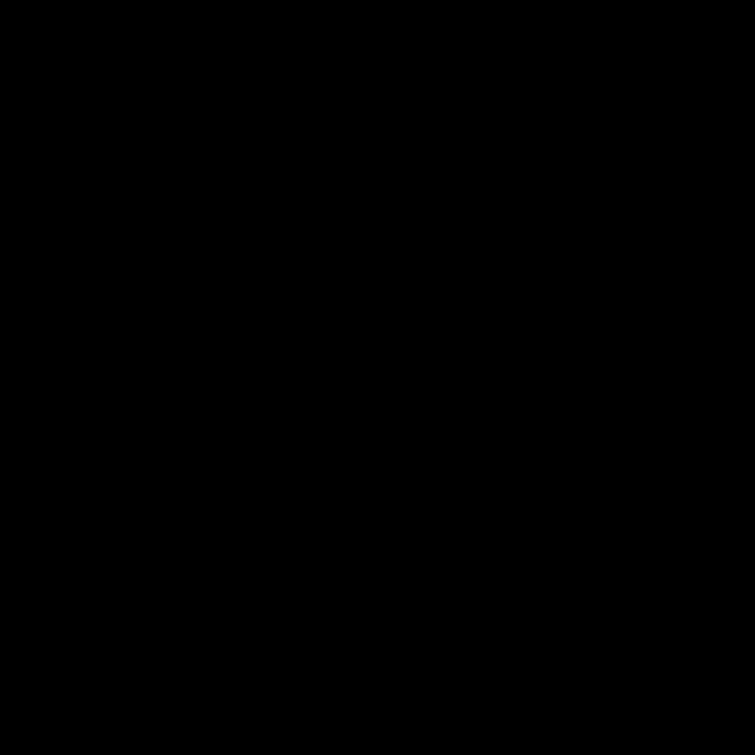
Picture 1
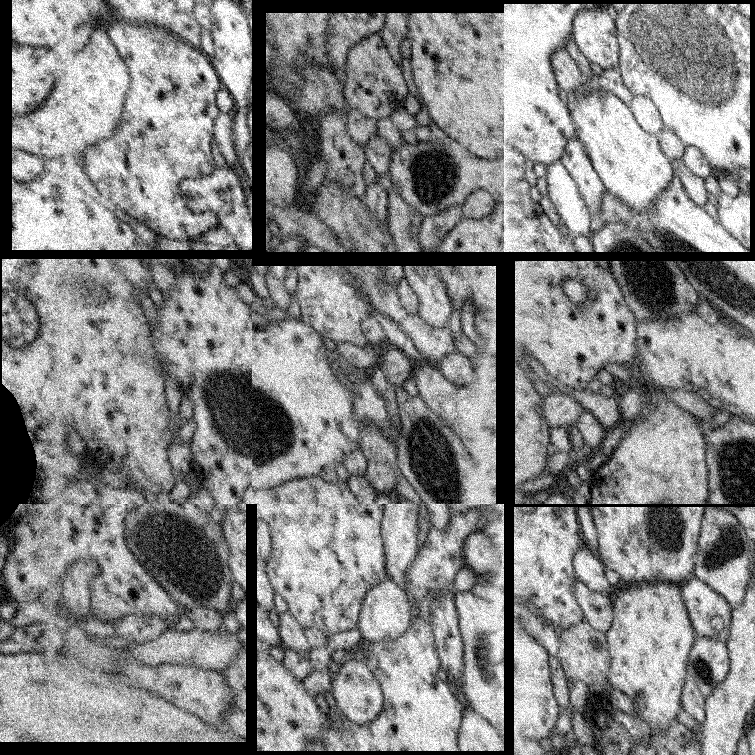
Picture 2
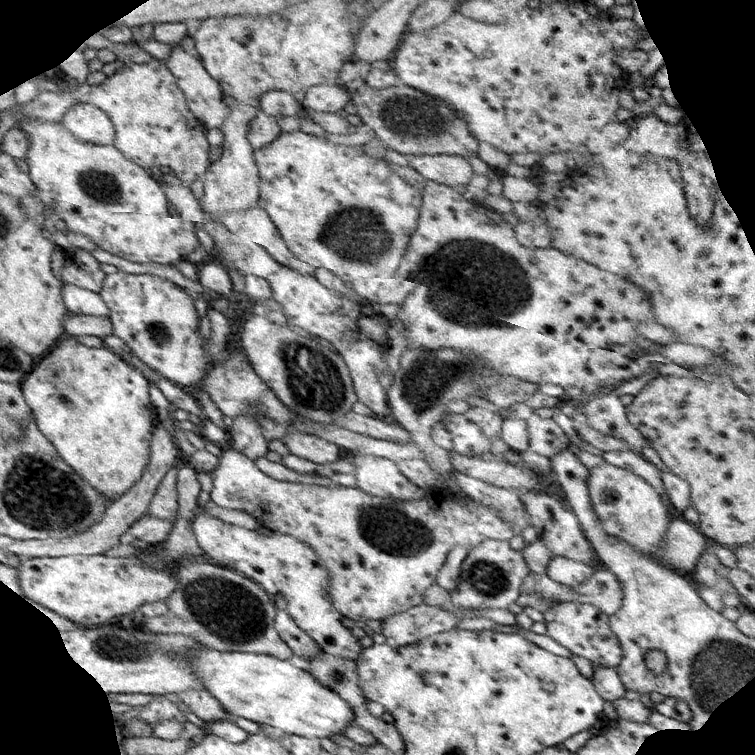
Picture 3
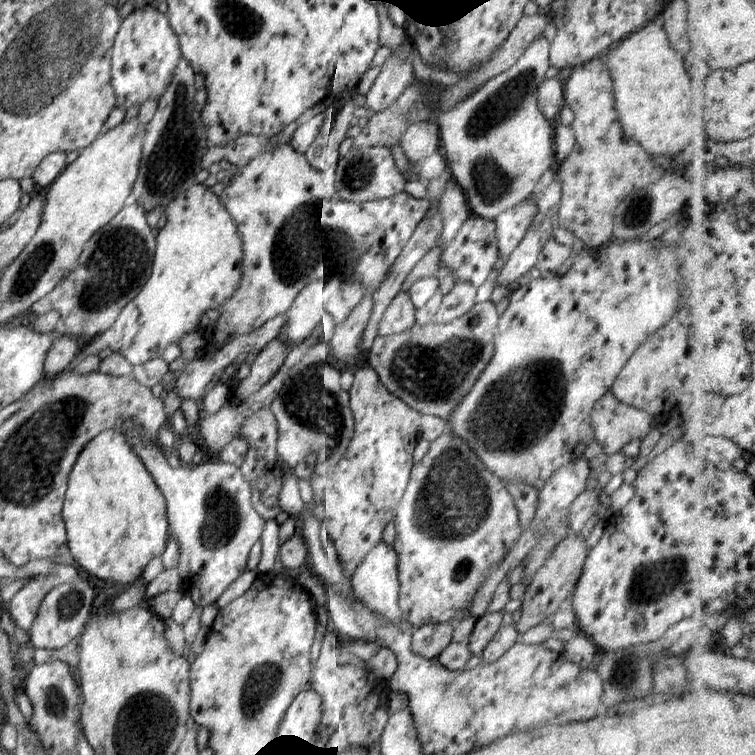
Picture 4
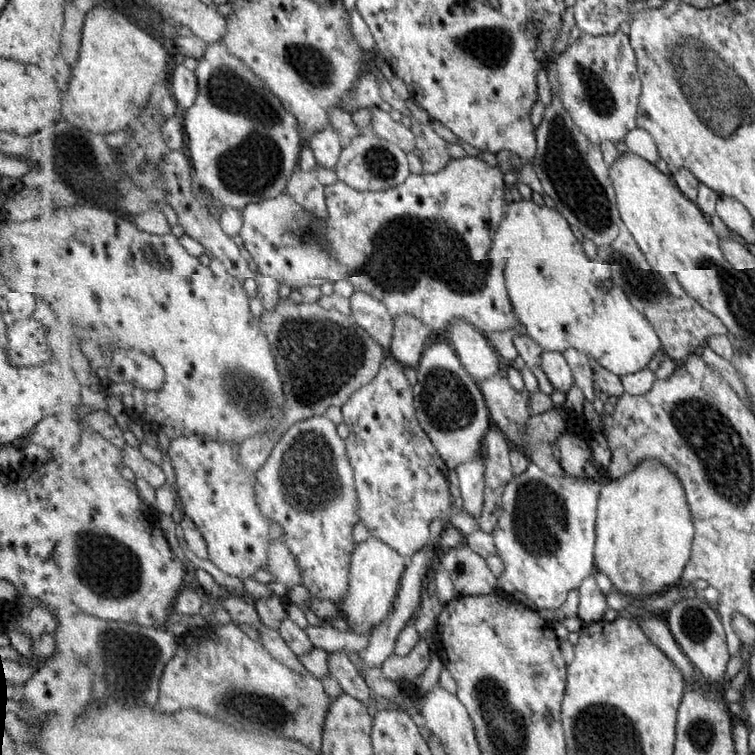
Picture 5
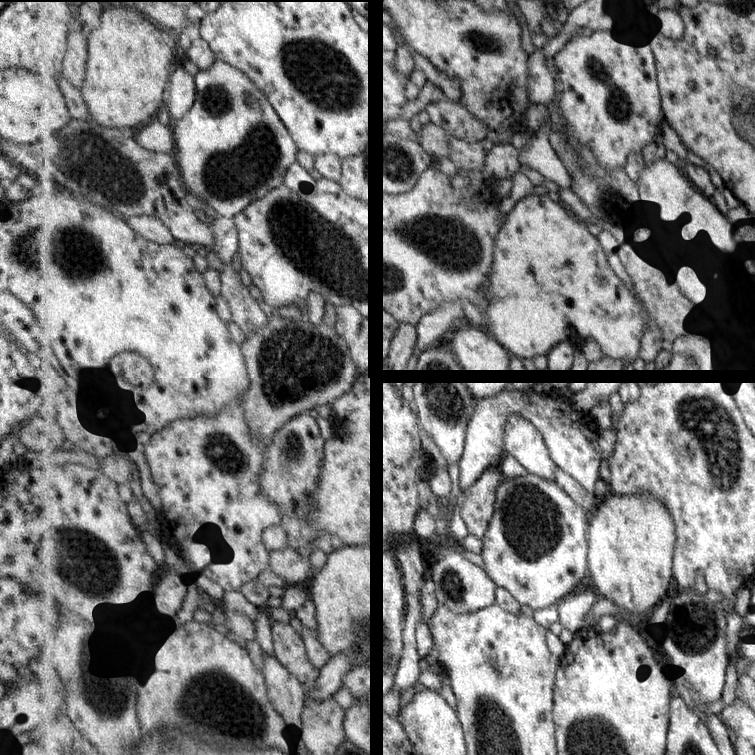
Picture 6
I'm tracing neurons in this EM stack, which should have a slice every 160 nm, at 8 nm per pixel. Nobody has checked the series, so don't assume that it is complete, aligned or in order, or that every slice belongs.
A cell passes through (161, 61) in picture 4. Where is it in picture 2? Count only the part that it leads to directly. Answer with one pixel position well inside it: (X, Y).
(595, 31)

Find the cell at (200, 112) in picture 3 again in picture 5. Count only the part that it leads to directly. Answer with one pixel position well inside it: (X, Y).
(350, 727)

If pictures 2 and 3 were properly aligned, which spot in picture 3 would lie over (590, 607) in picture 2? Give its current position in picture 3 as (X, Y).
(92, 300)

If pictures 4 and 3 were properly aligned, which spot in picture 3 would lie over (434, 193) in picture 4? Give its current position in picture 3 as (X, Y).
(548, 512)

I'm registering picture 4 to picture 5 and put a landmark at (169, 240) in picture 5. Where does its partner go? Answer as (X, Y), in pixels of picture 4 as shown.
(575, 253)

